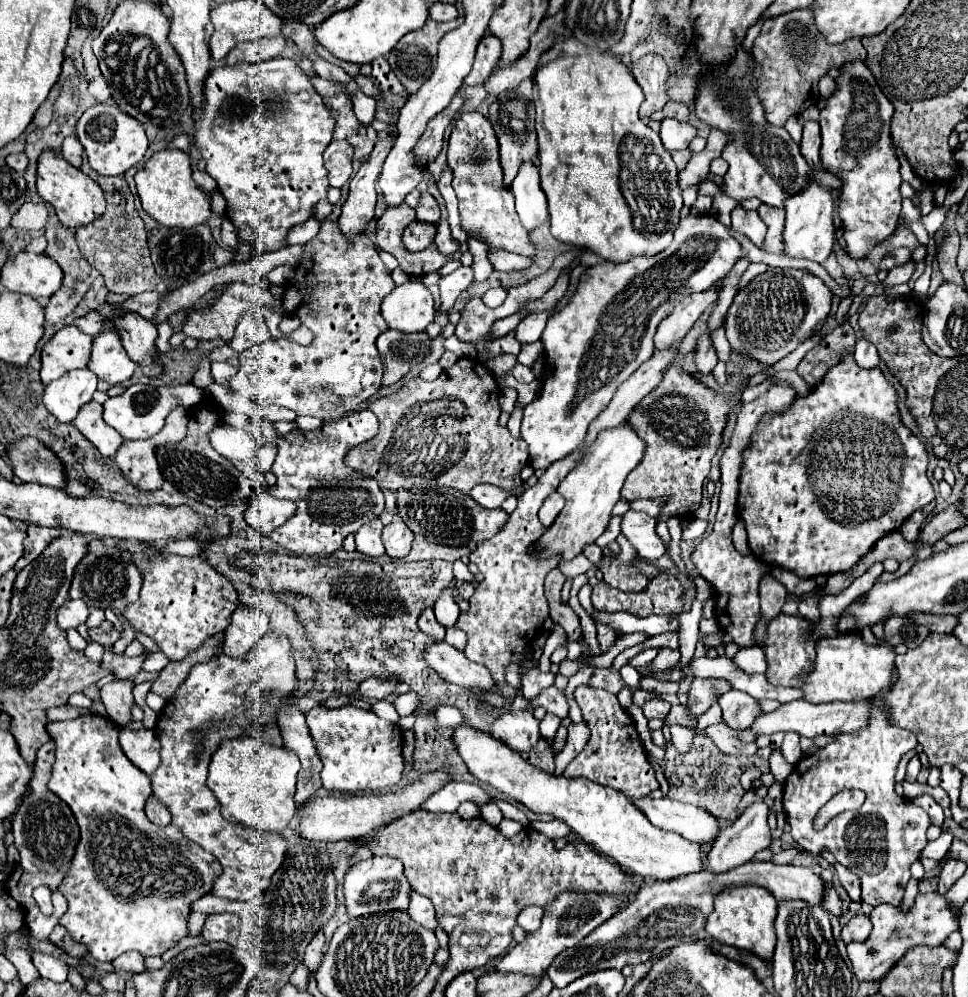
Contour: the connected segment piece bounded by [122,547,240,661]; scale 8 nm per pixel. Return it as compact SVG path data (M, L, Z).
M152 547L146 551L146 563L142 571L142 591L134 605L130 605L122 615L130 619L134 631L150 635L162 649L162 653L170 661L180 661L188 657L188 653L194 653L204 645L204 641L216 633L224 633L226 625L230 625L230 613L240 605L238 593L234 591L232 583L216 573L204 559L200 557L158 557L158 547Z

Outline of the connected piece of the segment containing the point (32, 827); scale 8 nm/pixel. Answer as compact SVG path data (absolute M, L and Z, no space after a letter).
M44 743L36 753L34 763L34 777L30 781L32 793L22 801L22 805L16 811L16 817L12 821L12 833L14 833L14 845L20 851L20 873L12 873L10 879L6 879L6 891L12 899L18 901L20 909L24 911L26 927L32 931L36 939L48 939L54 931L54 925L58 925L58 919L44 917L40 913L38 903L32 897L32 891L40 885L48 885L52 891L58 889L62 879L66 877L70 869L70 861L74 857L76 845L80 841L80 829L74 819L74 813L70 807L60 801L54 793L46 789L46 783L50 779L50 771L54 765L54 743Z

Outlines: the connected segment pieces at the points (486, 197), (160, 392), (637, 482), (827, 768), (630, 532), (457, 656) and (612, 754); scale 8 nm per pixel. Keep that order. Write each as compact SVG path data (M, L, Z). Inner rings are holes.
M462 113L456 121L448 141L448 165L454 171L452 187L460 201L462 229L486 243L488 253L504 249L516 255L534 255L538 249L532 243L530 233L526 233L526 229L522 229L522 223L518 221L518 213L514 209L514 193L512 189L506 189L506 185L502 185L504 173L498 159L496 133L482 113Z
M192 383L186 385L166 385L166 387L156 387L156 385L132 385L128 387L120 397L110 397L104 403L104 421L114 427L124 439L148 439L154 437L166 423L168 413L172 413L174 407L192 407L200 403L202 399L202 389L198 389Z
M678 363L666 367L660 385L656 385L656 389L650 391L650 395L646 395L628 415L628 425L642 437L642 441L646 441L646 453L640 465L626 477L622 499L636 501L668 495L670 501L662 511L664 515L692 515L700 505L702 485L710 471L714 451L718 449L718 435L726 425L728 411L730 401L696 383Z
M872 705L866 729L834 735L832 743L794 765L794 771L784 781L782 801L794 841L814 857L830 851L838 863L854 871L862 881L862 901L870 905L902 903L910 879L910 865L928 841L926 829L930 827L930 817L926 811L906 797L898 797L894 791L896 765L916 745L914 733L890 721L888 709ZM842 789L862 789L866 793L864 805L858 811L836 815L826 829L814 831L812 817Z
M626 511L622 517L622 535L634 545L638 557L656 561L666 553L664 541L654 531L654 519L640 511Z
M434 641L426 645L422 657L442 679L458 687L488 691L494 685L494 679L484 665L470 661L464 651L448 645L446 641Z
M580 685L574 697L582 709L584 721L588 721L590 739L582 753L574 757L564 769L564 777L586 777L600 785L618 789L630 797L650 795L654 789L660 789L660 783L656 779L652 763L648 761L648 753L640 741L636 725L628 711L618 703L616 695L606 689Z

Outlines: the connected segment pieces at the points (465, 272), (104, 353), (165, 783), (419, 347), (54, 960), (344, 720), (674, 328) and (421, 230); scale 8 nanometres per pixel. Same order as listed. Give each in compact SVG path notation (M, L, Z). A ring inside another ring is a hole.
M460 267L454 273L446 275L440 279L440 297L442 297L442 305L439 311L441 313L448 313L456 299L460 297L460 293L474 281L474 273L470 267Z
M104 331L94 339L88 369L94 371L98 379L110 385L118 385L128 381L138 367L126 355L120 337L114 331Z
M268 631L254 649L250 649L246 661L218 655L208 663L192 667L188 679L178 687L172 701L168 701L156 723L156 735L162 743L162 763L152 773L154 797L166 805L172 813L172 825L182 829L182 835L212 853L222 863L222 875L214 881L210 895L248 901L266 891L270 877L282 865L286 855L286 841L276 833L260 835L256 829L230 823L222 817L218 799L206 787L206 773L210 755L218 749L218 743L228 737L242 737L246 729L258 725L264 727L276 715L296 689L294 659L290 641L284 633ZM252 683L268 683L268 701L242 699Z
M384 331L376 347L380 351L384 363L384 379L382 385L394 385L402 379L414 365L418 365L430 353L432 339L426 333L398 333L398 331Z
M34 951L32 953L32 963L36 965L36 969L42 977L48 977L52 981L66 981L66 975L68 975L66 961L58 959L58 957L52 957L48 953Z
M318 705L306 713L306 723L314 739L316 751L320 755L320 761L324 763L324 769L322 769L324 789L342 791L342 793L366 793L366 791L388 791L398 785L402 769L404 769L402 729L398 724L384 721L376 717L372 711L364 711L354 705L344 705L338 709L326 709L324 705Z
M716 283L706 293L692 293L690 297L684 297L676 305L674 313L658 325L658 331L654 335L656 349L666 349L666 345L674 345L674 341L680 341L690 331L690 327L700 317L700 313L706 311L716 301L718 287L720 283Z
M412 221L406 227L404 237L402 237L406 249L410 249L410 251L422 251L428 245L432 245L432 241L434 241L434 229L436 229L436 225L422 223L422 221Z

